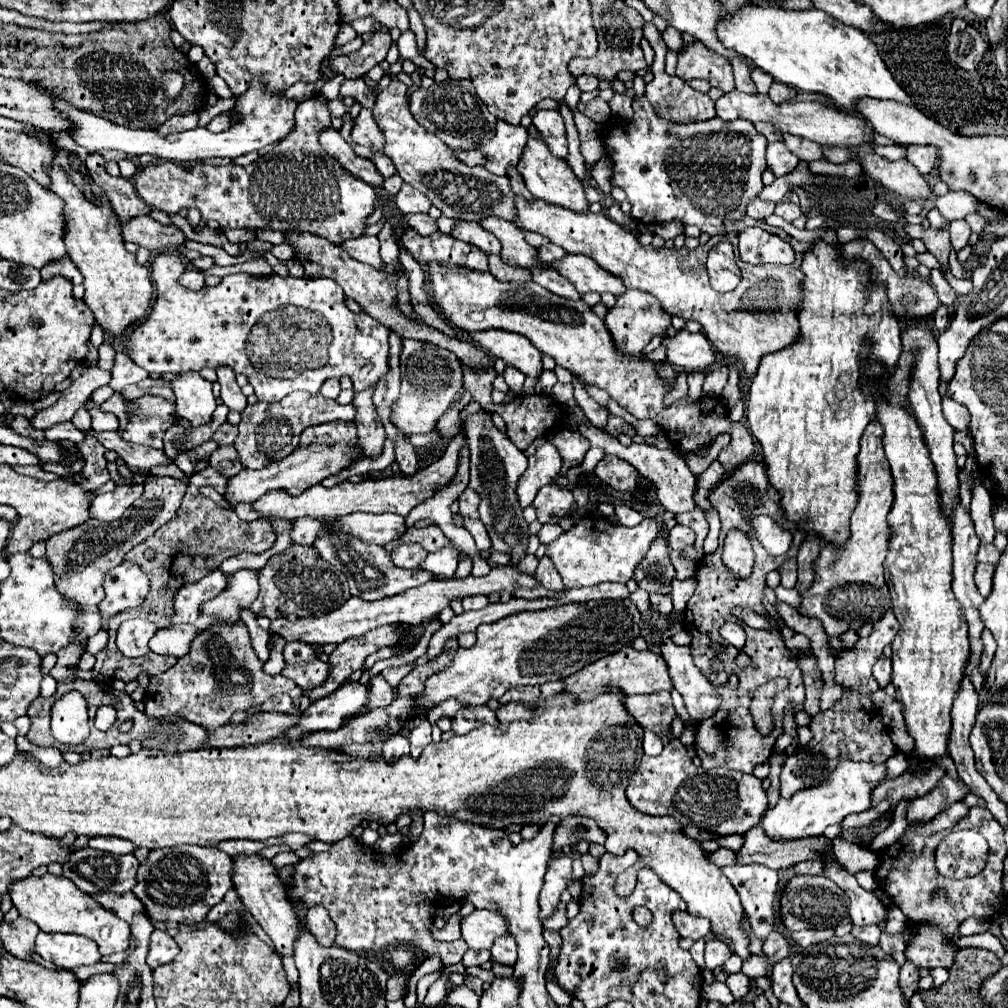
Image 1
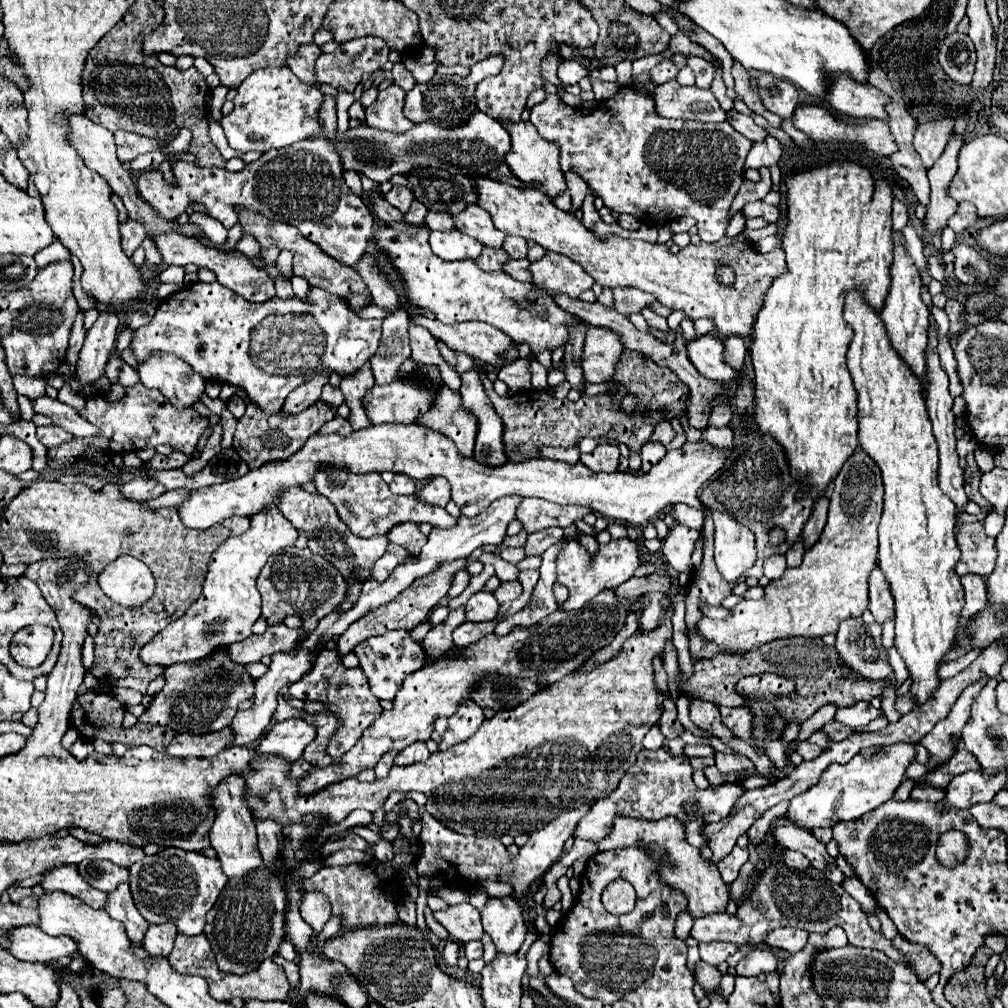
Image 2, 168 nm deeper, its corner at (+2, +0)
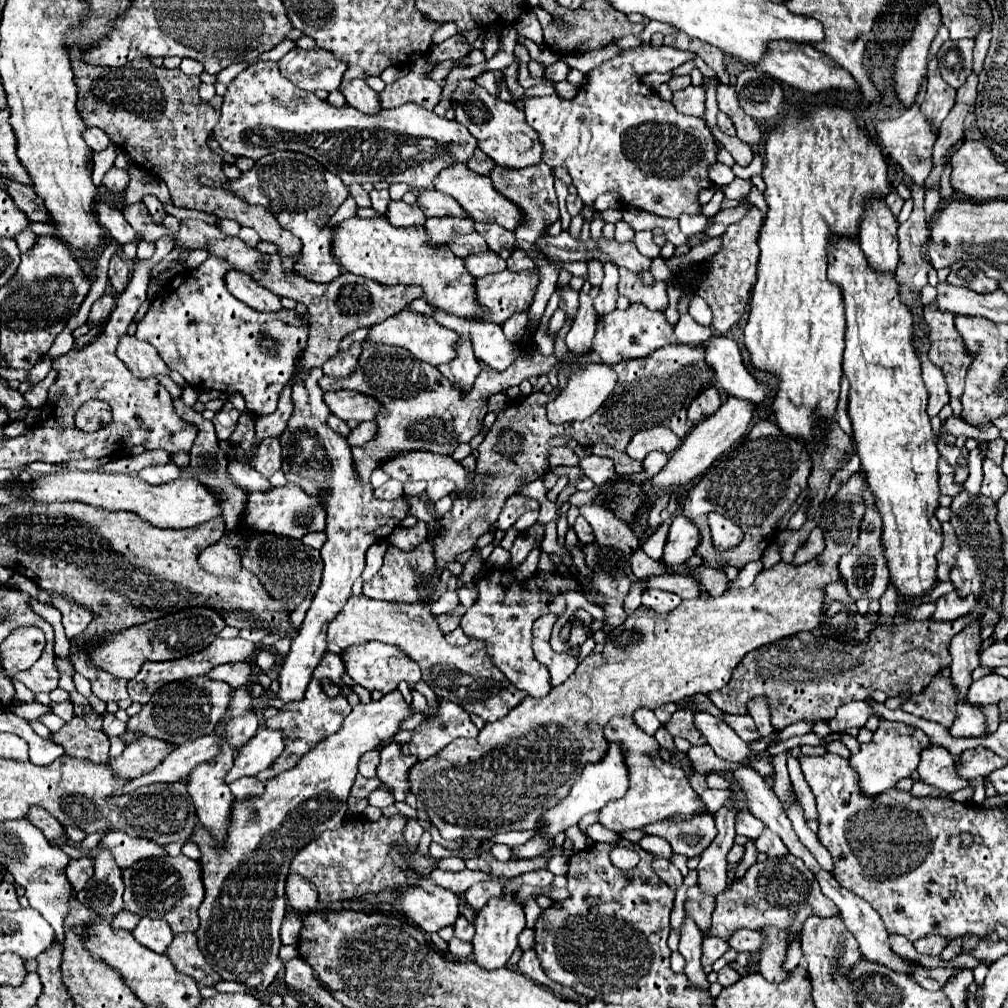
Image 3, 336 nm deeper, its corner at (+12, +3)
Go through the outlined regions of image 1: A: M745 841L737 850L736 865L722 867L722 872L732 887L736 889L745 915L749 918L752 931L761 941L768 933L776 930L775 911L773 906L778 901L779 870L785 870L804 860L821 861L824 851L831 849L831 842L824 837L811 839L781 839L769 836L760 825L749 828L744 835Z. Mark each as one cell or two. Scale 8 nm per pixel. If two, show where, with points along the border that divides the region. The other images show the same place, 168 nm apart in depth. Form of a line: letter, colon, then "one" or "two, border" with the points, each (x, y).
A: two, border (736, 863), (756, 863), (777, 871)

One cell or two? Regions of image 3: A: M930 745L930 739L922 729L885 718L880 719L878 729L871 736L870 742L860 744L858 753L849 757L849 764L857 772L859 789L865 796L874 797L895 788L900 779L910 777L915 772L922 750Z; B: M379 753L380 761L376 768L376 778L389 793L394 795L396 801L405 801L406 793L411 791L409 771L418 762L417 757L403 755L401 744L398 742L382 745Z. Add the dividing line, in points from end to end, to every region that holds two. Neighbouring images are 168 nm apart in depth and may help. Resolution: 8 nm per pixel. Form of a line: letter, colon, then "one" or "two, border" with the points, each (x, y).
A: one
B: one

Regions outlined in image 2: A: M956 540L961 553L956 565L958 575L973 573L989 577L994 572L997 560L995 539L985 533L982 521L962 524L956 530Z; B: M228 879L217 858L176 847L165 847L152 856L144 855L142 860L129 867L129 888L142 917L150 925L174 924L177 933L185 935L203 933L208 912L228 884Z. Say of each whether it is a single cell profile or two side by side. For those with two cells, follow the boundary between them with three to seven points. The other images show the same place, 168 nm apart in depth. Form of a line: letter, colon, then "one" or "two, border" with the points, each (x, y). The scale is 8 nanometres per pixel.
A: one
B: one

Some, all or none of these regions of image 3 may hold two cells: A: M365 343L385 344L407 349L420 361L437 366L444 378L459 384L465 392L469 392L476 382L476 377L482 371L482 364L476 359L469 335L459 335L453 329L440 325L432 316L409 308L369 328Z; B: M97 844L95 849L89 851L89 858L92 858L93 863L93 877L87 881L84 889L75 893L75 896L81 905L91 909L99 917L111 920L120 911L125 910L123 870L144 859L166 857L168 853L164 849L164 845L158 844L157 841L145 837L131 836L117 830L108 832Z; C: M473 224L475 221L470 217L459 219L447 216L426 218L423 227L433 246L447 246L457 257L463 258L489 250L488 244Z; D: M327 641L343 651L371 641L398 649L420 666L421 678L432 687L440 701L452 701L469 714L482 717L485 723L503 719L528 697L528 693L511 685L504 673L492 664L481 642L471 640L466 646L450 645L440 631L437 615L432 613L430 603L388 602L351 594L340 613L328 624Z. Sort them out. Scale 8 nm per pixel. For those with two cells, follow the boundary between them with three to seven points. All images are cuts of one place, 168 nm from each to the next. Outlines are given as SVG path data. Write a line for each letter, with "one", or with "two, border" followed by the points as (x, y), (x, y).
A: two, border (459, 335), (458, 341), (455, 344), (455, 355), (450, 360), (436, 365)
B: two, border (93, 858), (101, 848), (105, 847), (122, 870)
C: two, border (475, 230), (456, 236), (446, 245)
D: one

